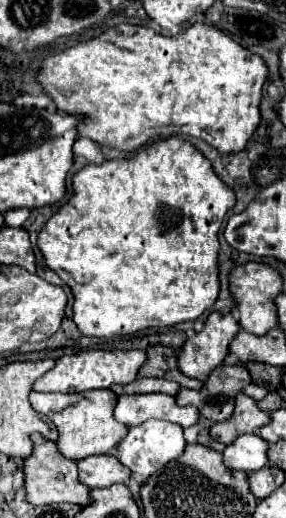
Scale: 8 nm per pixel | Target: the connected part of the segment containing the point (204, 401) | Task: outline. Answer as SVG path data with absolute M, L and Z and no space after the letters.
M217 366L201 390L181 388L175 400L179 406L195 406L207 420L223 422L233 412L237 392L247 384L251 384L251 376L245 366Z

